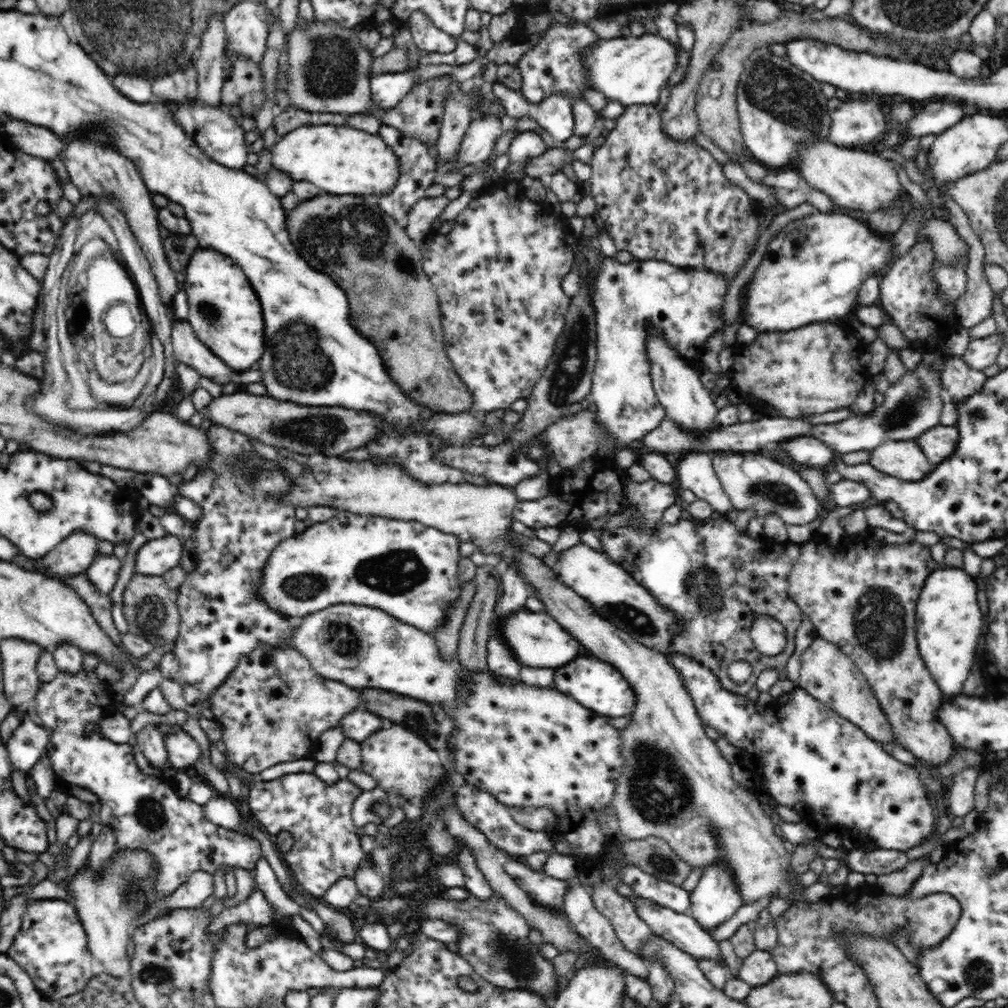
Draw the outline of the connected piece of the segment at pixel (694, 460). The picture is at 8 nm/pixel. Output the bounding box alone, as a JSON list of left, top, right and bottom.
[672,452,734,516]

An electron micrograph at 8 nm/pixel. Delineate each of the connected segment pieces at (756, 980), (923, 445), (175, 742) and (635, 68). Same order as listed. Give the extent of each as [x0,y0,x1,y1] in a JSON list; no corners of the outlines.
[[738,949,778,988],[915,426,959,466],[164,729,202,771],[584,33,680,105]]

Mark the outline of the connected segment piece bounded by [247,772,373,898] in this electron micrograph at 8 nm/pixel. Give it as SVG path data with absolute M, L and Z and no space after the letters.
M291 773L270 781L257 779L250 784L250 791L247 796L250 814L258 822L260 828L268 834L280 832L290 832L294 839L292 848L286 852L284 861L288 870L294 873L294 878L298 885L305 889L312 898L322 897L330 890L340 878L354 878L356 870L364 859L373 862L372 856L365 856L361 849L360 834L356 830L351 808L355 798L362 792L360 787L352 783L349 779L340 779L332 786L326 784L314 773Z

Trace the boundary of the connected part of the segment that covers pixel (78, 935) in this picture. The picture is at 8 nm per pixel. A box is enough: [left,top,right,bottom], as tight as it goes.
[6,899,94,999]

